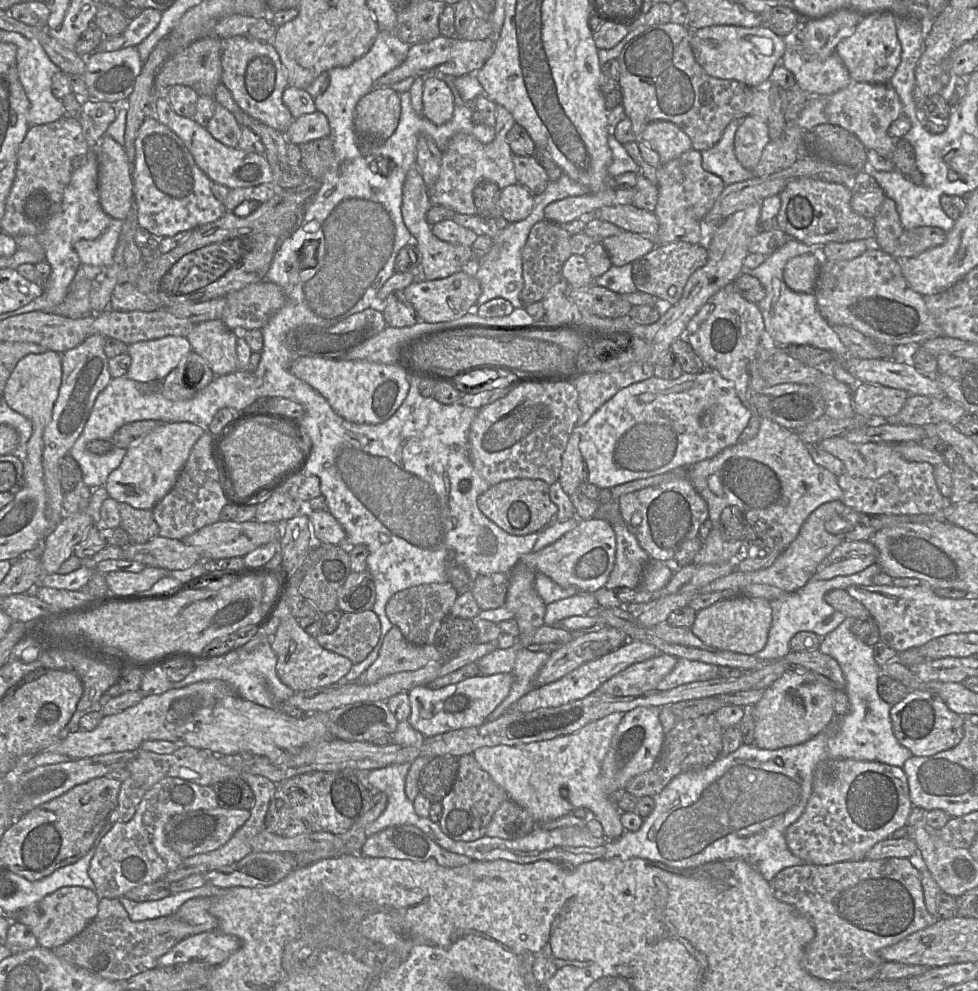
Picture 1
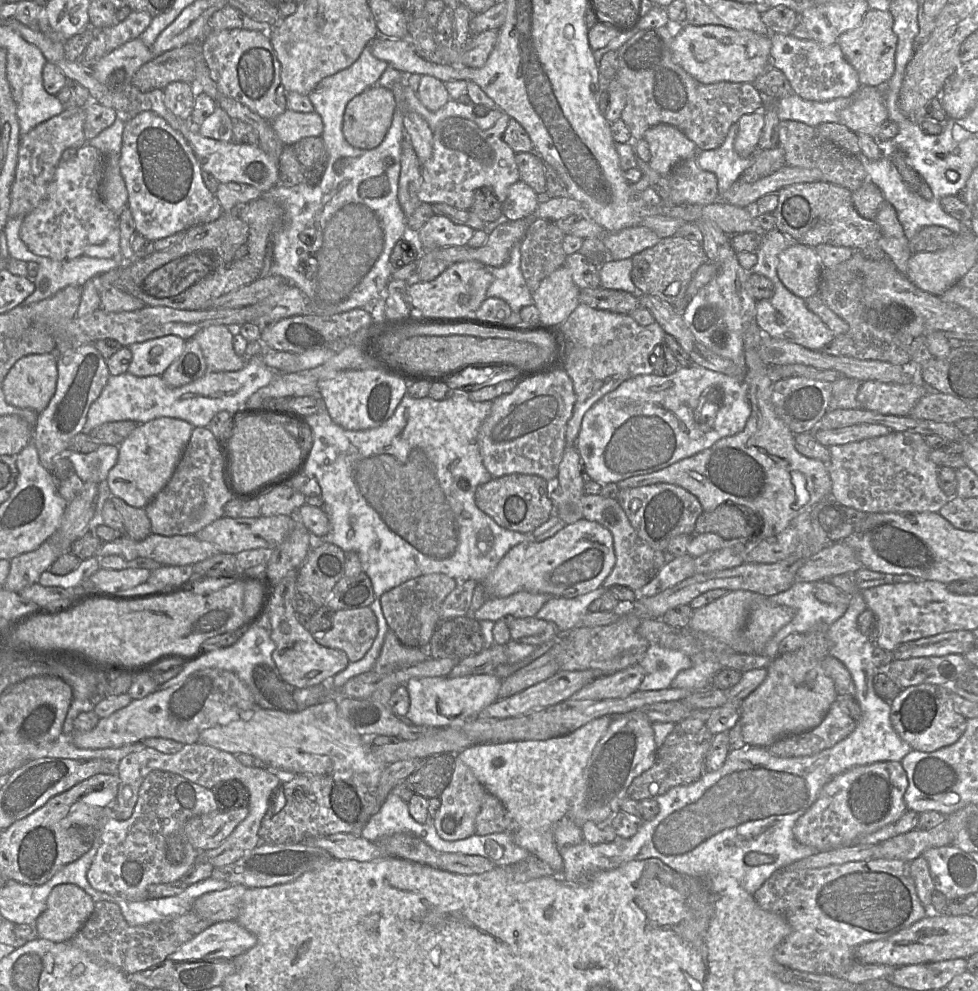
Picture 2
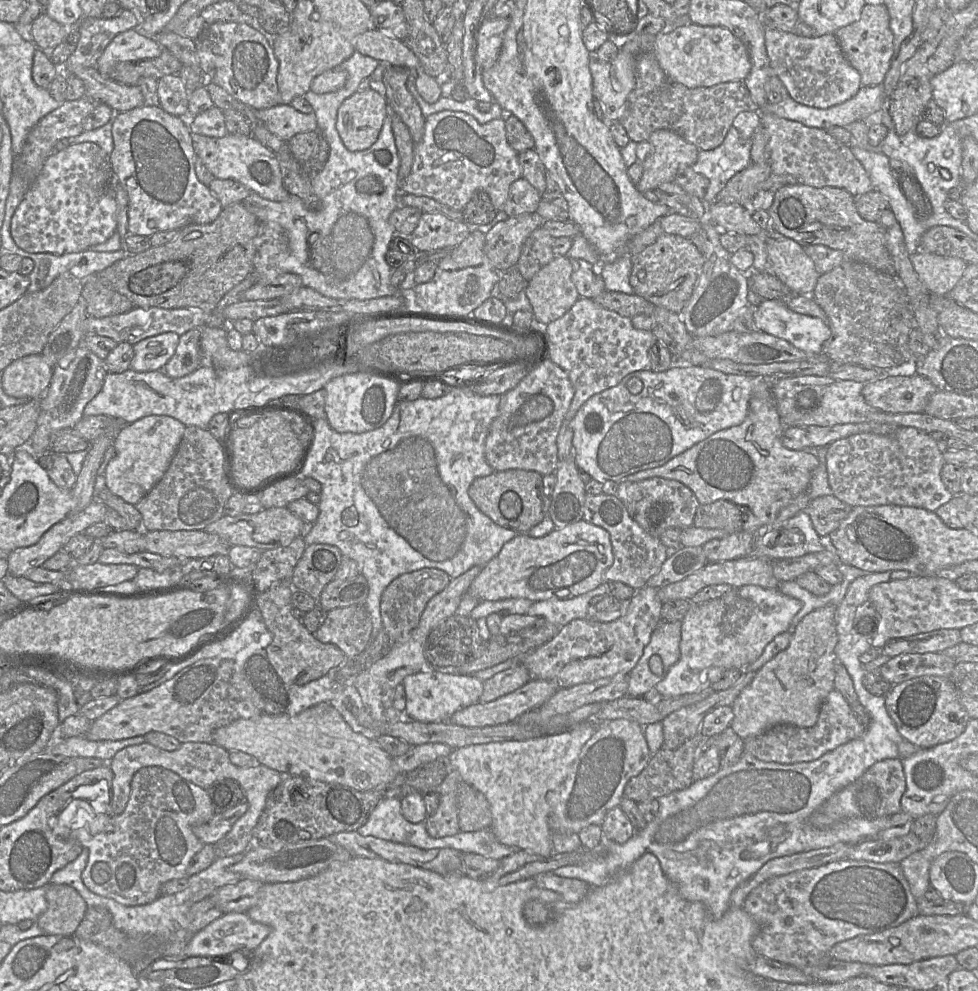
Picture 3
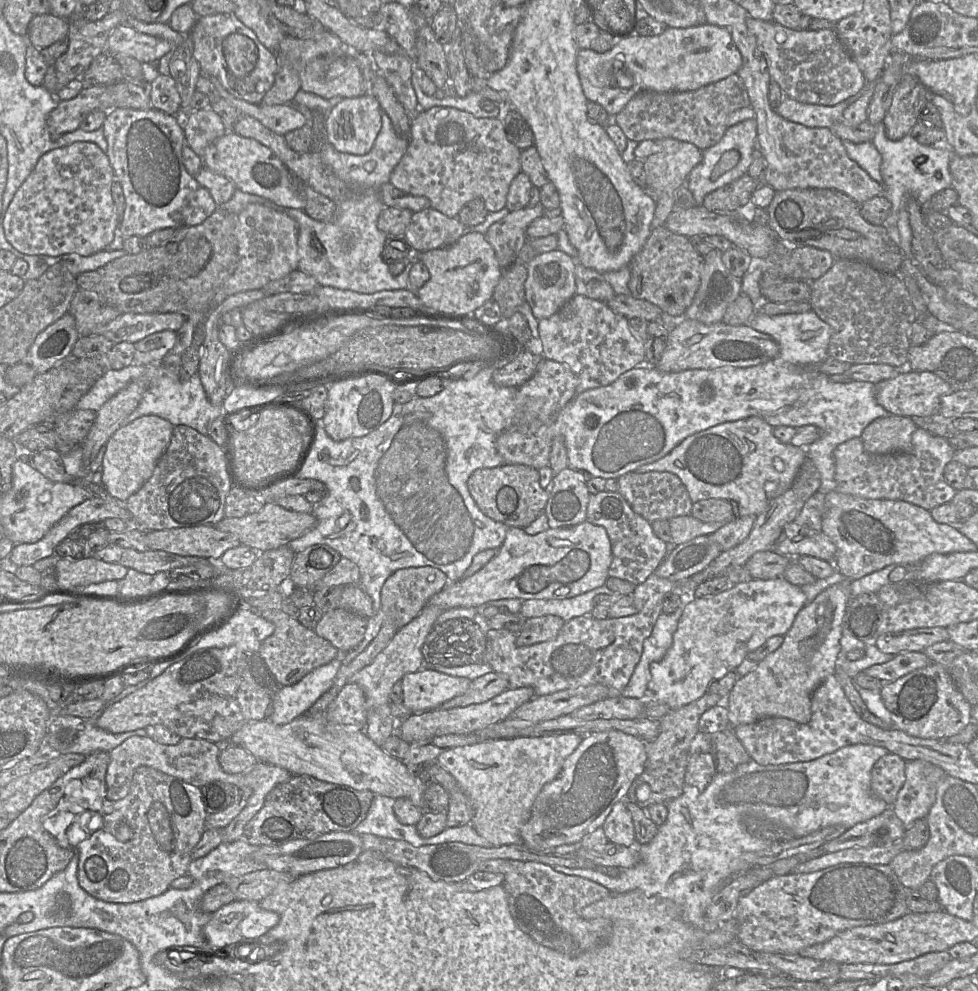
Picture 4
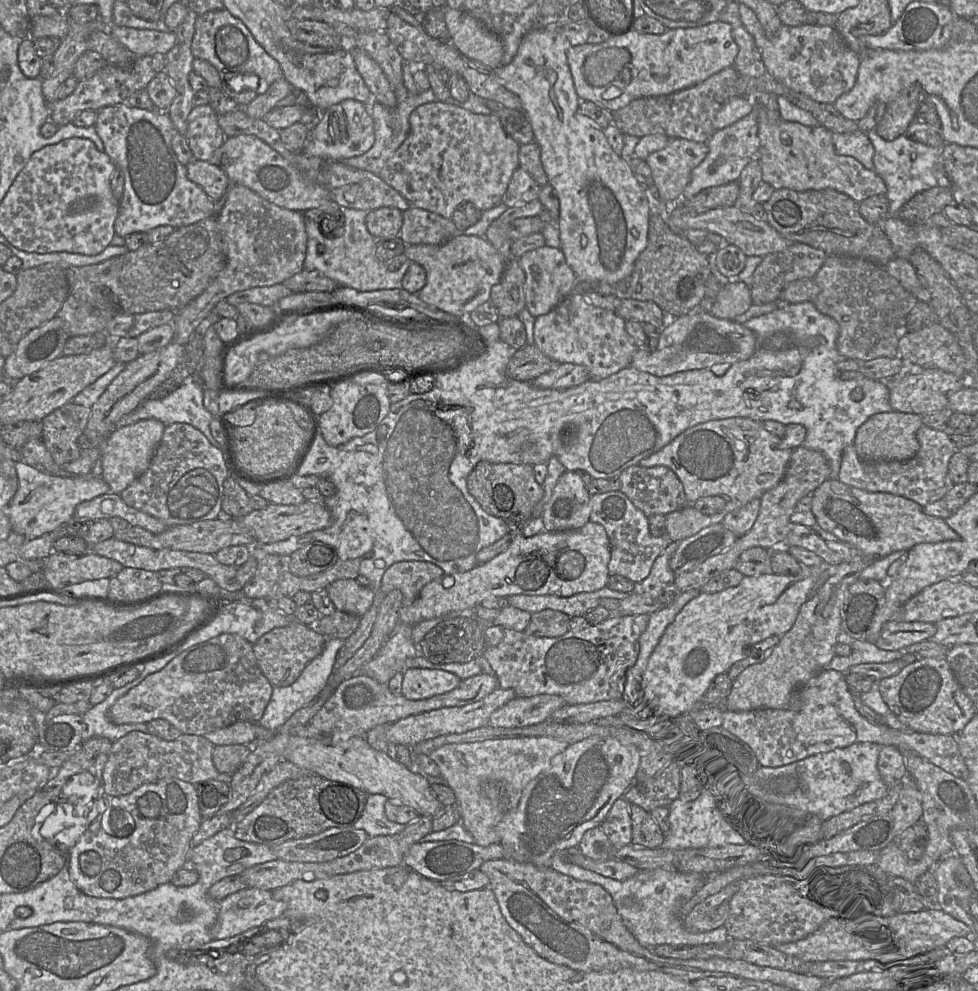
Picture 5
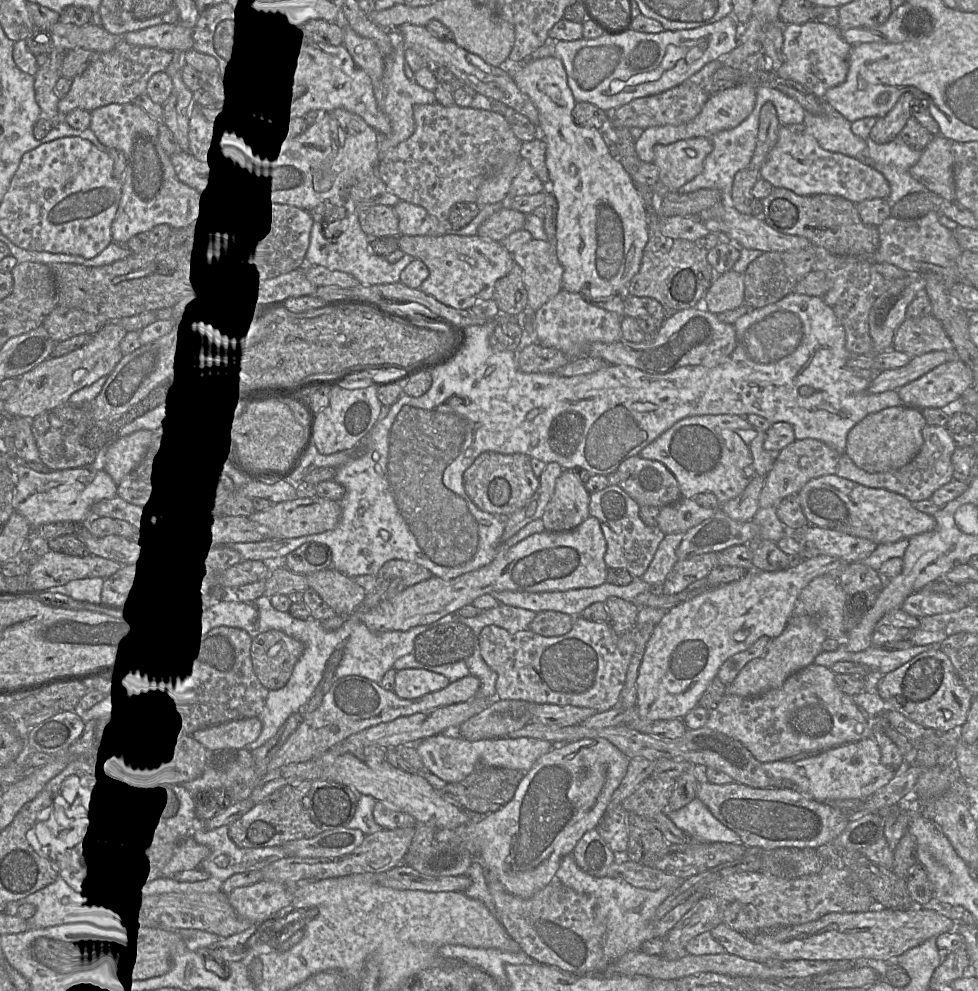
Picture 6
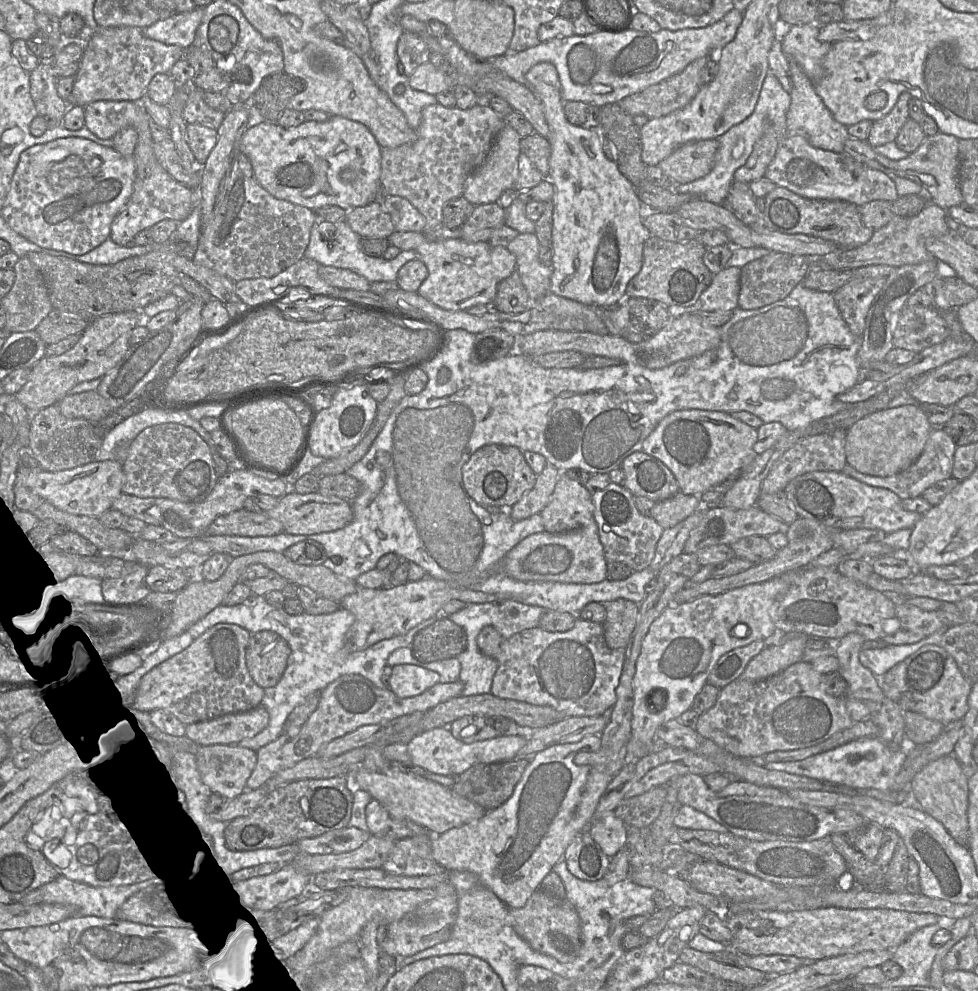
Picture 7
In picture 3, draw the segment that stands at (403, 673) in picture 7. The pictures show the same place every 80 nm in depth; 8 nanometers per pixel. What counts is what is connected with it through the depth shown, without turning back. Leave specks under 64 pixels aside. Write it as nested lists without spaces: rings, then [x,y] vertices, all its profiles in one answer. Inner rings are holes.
[[[426,668],[406,676],[402,683],[406,692],[404,713],[407,717],[418,722],[438,723],[449,722],[455,712],[479,703],[484,682],[473,675],[452,675]]]

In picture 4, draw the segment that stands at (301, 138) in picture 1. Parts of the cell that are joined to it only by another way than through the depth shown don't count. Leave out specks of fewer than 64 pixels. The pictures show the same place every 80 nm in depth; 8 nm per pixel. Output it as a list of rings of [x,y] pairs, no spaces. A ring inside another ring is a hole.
[[[209,77],[209,80],[219,95],[236,108],[241,115],[248,115],[257,119],[276,134],[284,136],[286,133],[299,129],[307,124],[306,118],[294,109],[291,104],[273,106],[251,104],[232,96],[217,78]]]

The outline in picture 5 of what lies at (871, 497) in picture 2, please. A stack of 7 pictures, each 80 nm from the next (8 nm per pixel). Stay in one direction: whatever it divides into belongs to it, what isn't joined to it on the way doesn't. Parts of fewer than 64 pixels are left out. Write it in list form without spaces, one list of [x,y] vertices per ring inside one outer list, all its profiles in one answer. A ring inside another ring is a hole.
[[[924,425],[917,431],[917,439],[920,444],[918,452],[913,458],[905,461],[865,461],[858,456],[853,445],[845,447],[842,452],[838,480],[867,492],[902,496],[921,507],[940,501],[954,485],[949,477],[948,465],[958,449],[951,435]]]

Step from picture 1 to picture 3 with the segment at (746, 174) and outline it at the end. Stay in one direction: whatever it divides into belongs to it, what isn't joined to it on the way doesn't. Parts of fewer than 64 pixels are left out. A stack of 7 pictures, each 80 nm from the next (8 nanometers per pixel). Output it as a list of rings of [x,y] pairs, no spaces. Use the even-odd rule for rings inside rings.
[[[731,126],[721,145],[712,150],[699,151],[692,168],[709,179],[702,199],[706,204],[714,202],[726,183],[752,163],[751,147],[752,139],[744,140],[739,131]]]

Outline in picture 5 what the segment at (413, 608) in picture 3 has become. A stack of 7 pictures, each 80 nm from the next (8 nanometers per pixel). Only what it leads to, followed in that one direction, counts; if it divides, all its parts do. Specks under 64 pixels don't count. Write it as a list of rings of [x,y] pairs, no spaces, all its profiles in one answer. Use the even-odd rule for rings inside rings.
[[[396,562],[384,573],[381,581],[381,591],[387,594],[394,589],[399,590],[403,595],[402,605],[409,606],[426,584],[442,575],[443,570],[429,562]]]

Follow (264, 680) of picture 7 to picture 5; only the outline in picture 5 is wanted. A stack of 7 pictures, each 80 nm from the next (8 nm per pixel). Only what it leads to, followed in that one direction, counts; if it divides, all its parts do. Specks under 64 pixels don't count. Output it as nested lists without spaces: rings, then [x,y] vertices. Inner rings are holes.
[[[292,619],[289,625],[265,633],[252,647],[257,664],[268,681],[274,687],[286,687],[295,682],[306,665],[322,653],[326,640],[314,627]]]

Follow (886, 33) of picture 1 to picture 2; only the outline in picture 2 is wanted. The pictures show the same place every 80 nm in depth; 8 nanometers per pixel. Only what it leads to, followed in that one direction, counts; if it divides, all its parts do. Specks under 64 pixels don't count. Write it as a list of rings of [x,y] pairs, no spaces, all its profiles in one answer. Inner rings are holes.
[[[873,5],[858,27],[838,37],[836,43],[846,60],[858,73],[861,86],[884,87],[894,74],[898,39],[893,32],[893,22],[887,5]]]

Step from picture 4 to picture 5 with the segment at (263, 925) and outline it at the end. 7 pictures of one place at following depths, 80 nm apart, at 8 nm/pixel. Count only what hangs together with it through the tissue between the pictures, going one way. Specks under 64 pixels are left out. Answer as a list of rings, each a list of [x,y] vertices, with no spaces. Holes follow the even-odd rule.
[[[245,888],[219,901],[219,914],[211,927],[213,940],[231,938],[251,928],[280,918],[286,904],[272,897],[272,892]]]

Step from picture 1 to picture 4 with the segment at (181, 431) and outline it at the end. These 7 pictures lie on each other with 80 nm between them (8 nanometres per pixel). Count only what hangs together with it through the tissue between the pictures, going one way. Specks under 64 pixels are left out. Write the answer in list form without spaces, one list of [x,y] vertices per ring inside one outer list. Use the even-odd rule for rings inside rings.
[[[145,415],[122,425],[110,437],[102,461],[102,484],[113,498],[126,502],[148,481],[170,443],[173,429],[169,421],[157,415]]]

